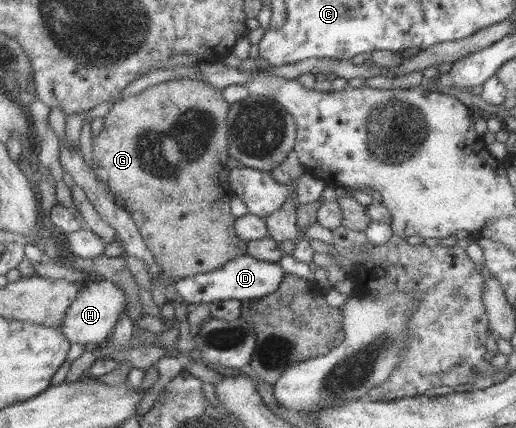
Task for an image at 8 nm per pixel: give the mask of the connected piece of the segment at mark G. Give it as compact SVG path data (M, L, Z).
M187 77L167 80L149 86L128 98L120 97L113 101L111 108L103 118L101 132L91 141L92 172L108 186L112 193L124 200L122 206L131 215L145 247L152 252L153 260L155 264L158 264L162 280L176 281L181 277L211 272L221 268L228 260L246 254L247 242L241 241L235 235L234 216L230 214L231 189L227 167L227 161L230 157L227 154L227 124L225 124L227 112L229 112L229 104L223 101L219 89L211 88L206 82Z

